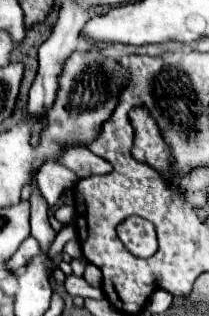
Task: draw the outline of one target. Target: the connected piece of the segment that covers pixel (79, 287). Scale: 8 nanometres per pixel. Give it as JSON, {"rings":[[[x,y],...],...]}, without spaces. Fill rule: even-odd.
{"rings":[[[76,275],[66,277],[64,287],[66,287],[66,291],[68,291],[72,297],[80,295],[80,297],[84,297],[84,299],[86,299],[86,297],[90,297],[90,299],[104,299],[104,291],[102,291],[102,289],[90,287],[84,279],[80,279],[80,277],[76,277]]]}

